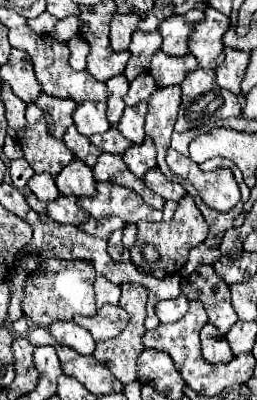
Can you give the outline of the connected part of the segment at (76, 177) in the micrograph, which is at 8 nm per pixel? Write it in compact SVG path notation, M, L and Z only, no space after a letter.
M74 159L70 165L66 165L60 175L56 177L56 187L60 195L72 195L72 197L94 197L96 193L96 181L92 175L92 169L84 165L82 161Z

